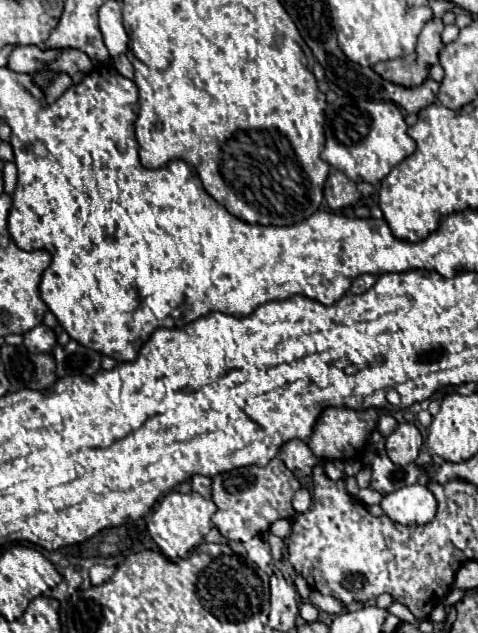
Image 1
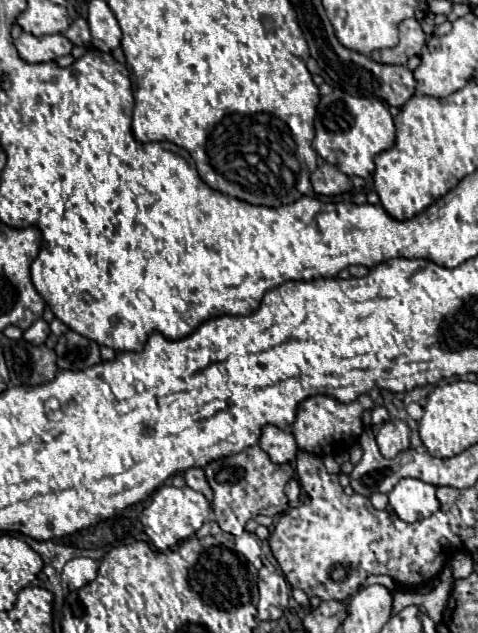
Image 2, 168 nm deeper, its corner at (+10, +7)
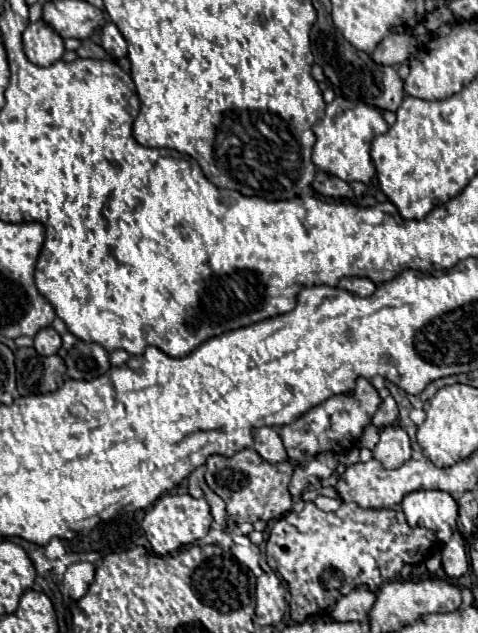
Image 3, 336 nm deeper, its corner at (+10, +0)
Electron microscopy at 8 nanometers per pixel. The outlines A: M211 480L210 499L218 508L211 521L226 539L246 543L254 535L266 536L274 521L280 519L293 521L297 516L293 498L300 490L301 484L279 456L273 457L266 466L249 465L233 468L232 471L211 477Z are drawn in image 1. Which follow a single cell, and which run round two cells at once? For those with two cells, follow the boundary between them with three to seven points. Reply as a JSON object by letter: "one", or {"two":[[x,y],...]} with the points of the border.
{"A":"one"}

